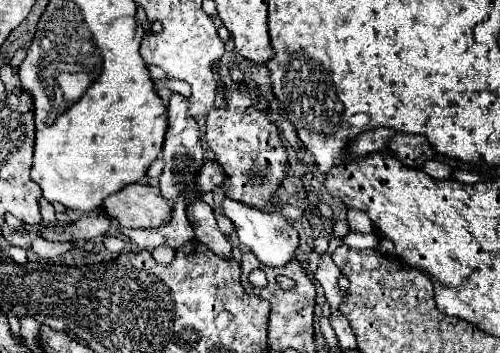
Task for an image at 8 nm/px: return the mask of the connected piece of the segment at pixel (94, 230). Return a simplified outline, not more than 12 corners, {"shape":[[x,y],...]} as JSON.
{"shape":[[83,217],[71,225],[45,225],[47,241],[89,241],[105,235],[109,219]]}

